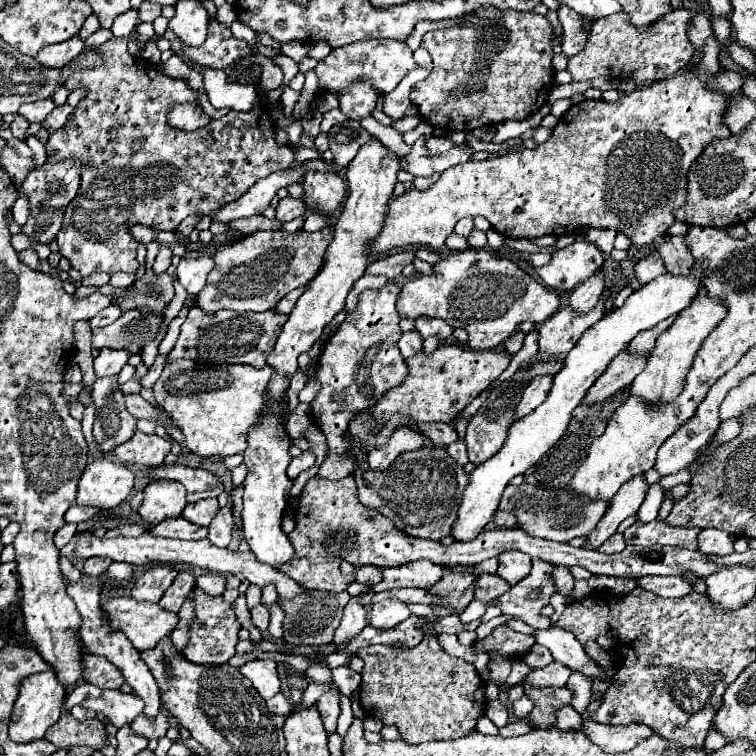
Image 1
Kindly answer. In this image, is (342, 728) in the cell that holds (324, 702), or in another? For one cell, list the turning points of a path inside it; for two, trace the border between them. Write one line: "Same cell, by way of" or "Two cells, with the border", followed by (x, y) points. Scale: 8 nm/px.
Two cells, with the border (335, 733), (337, 729), (337, 722), (341, 714), (340, 698), (338, 695), (339, 693)

